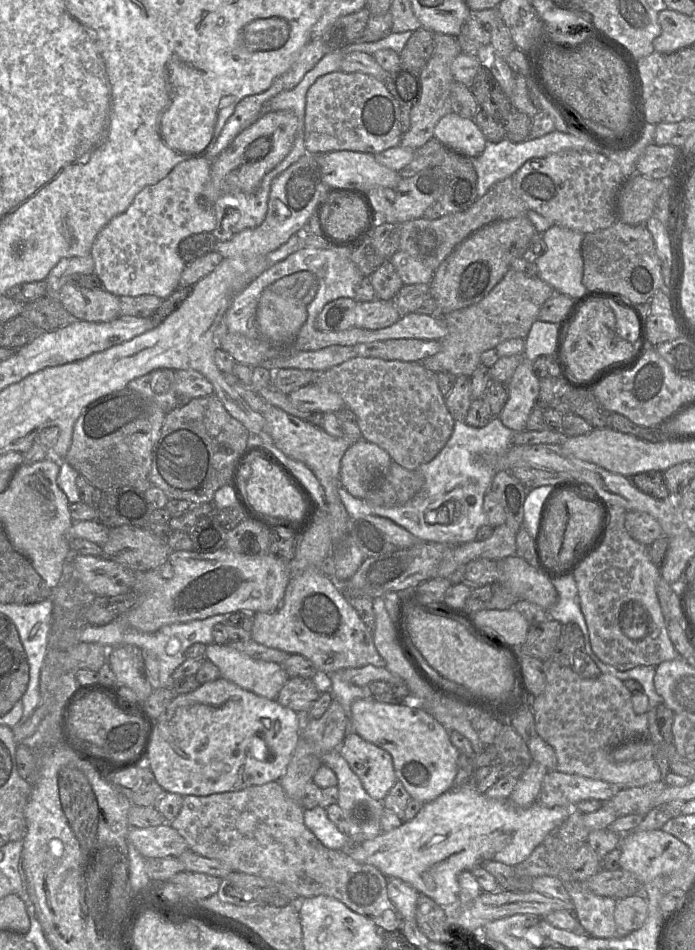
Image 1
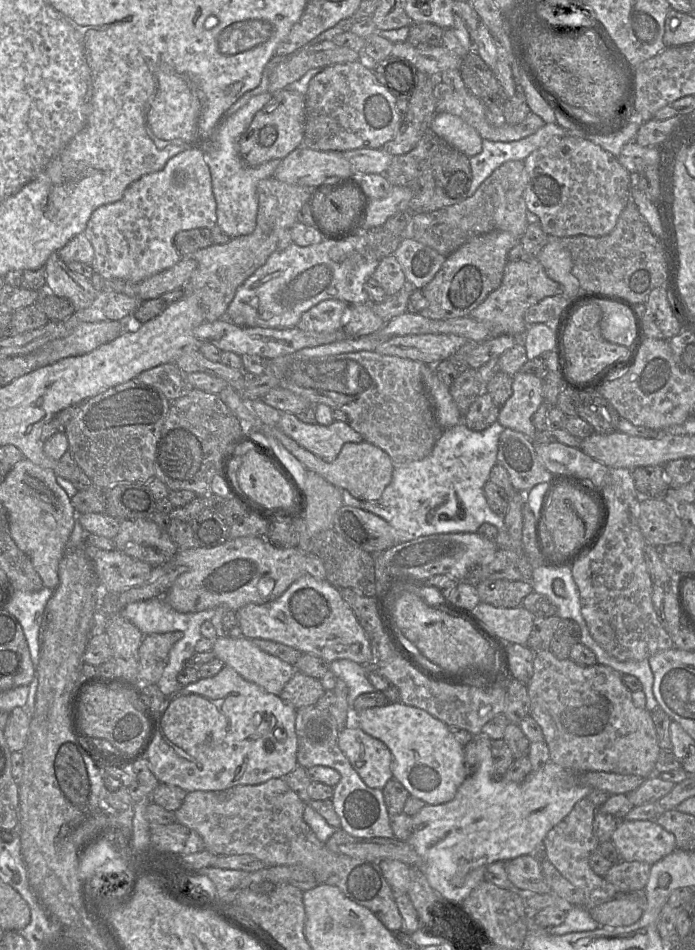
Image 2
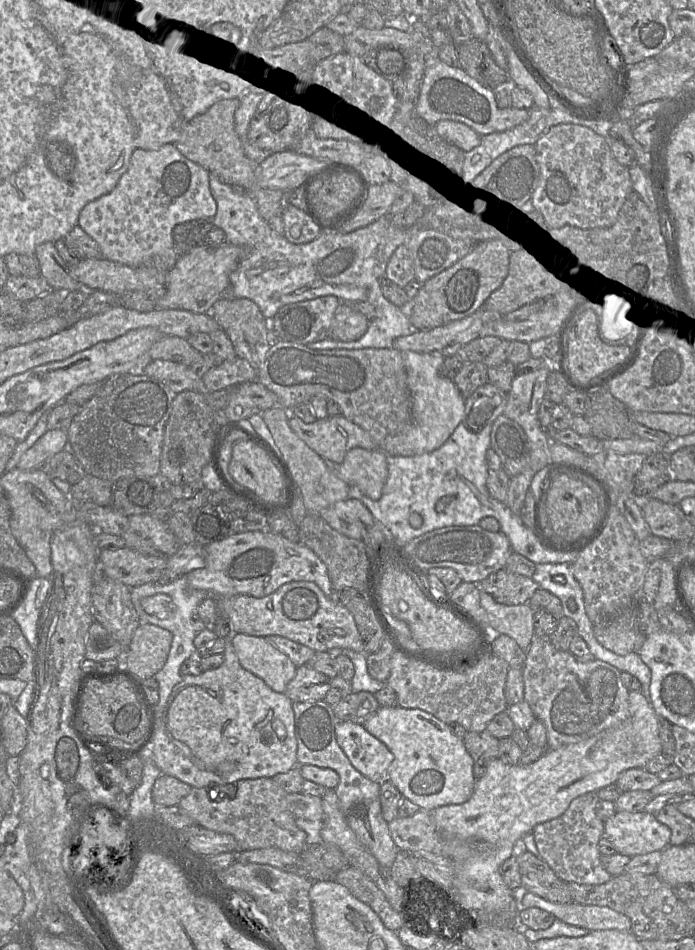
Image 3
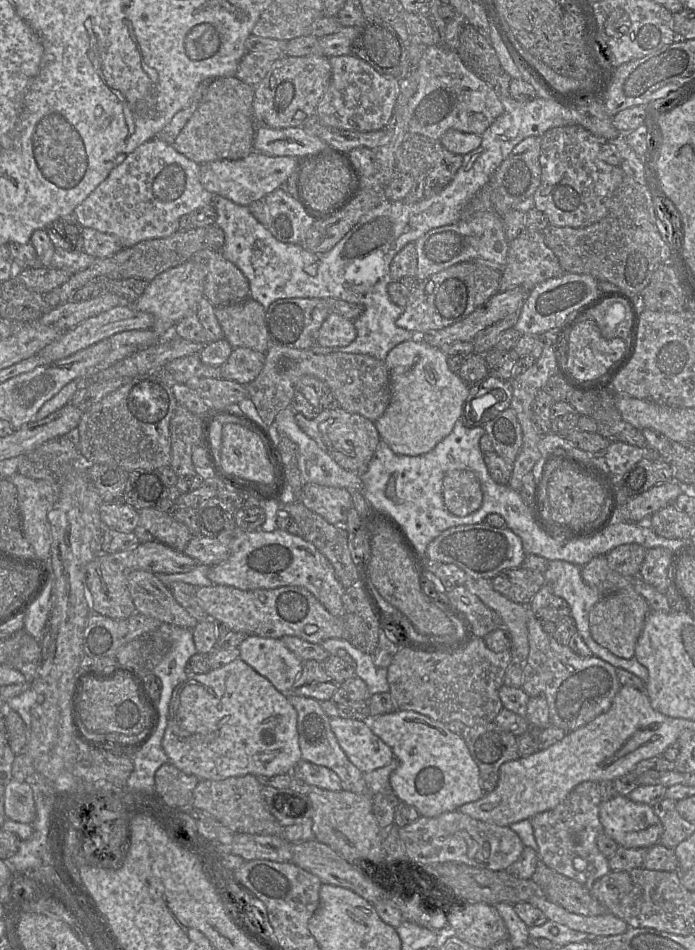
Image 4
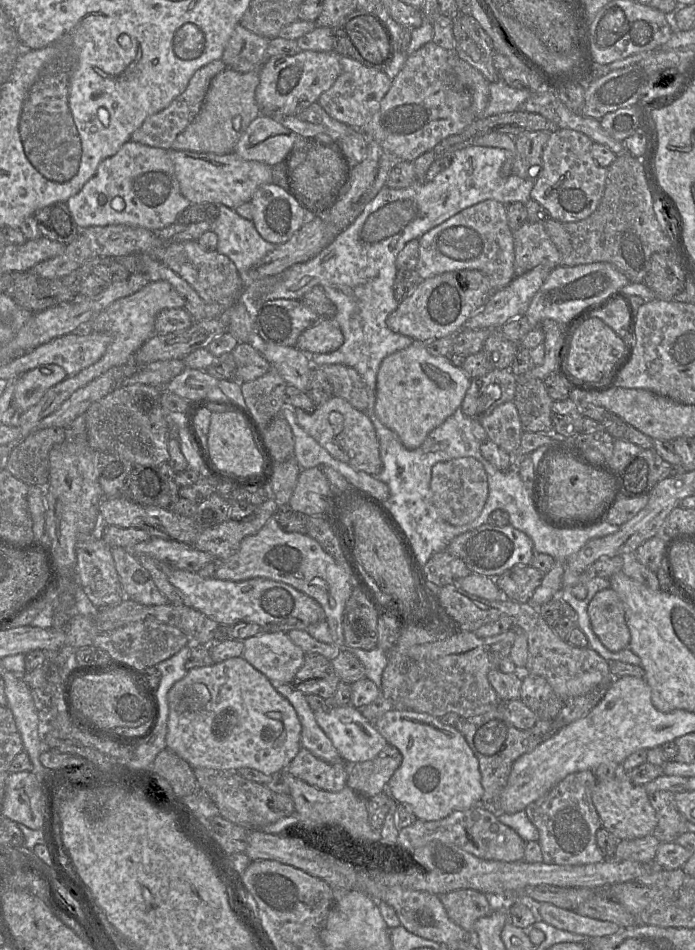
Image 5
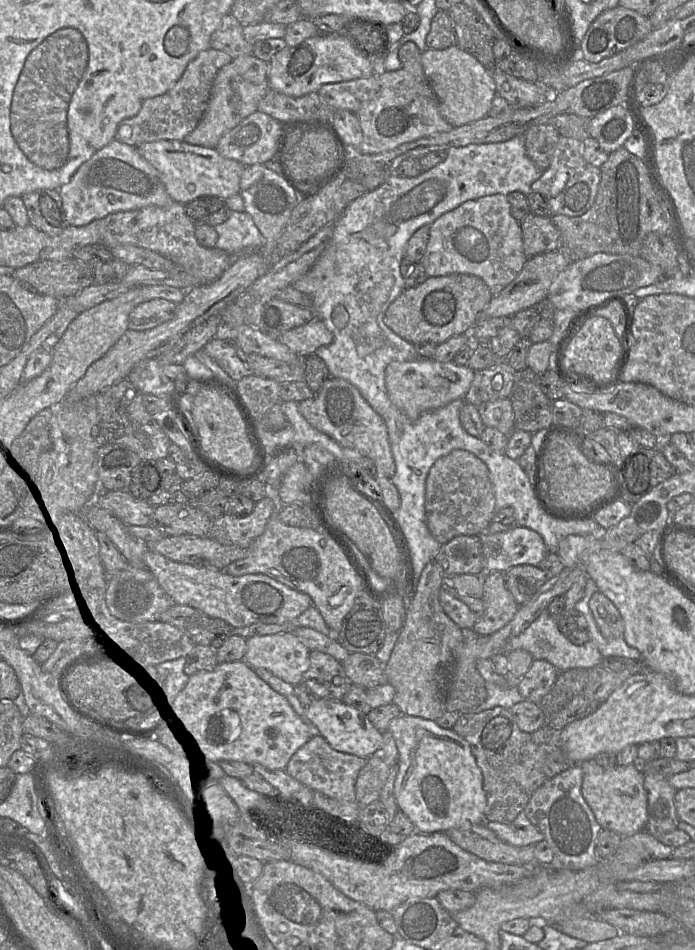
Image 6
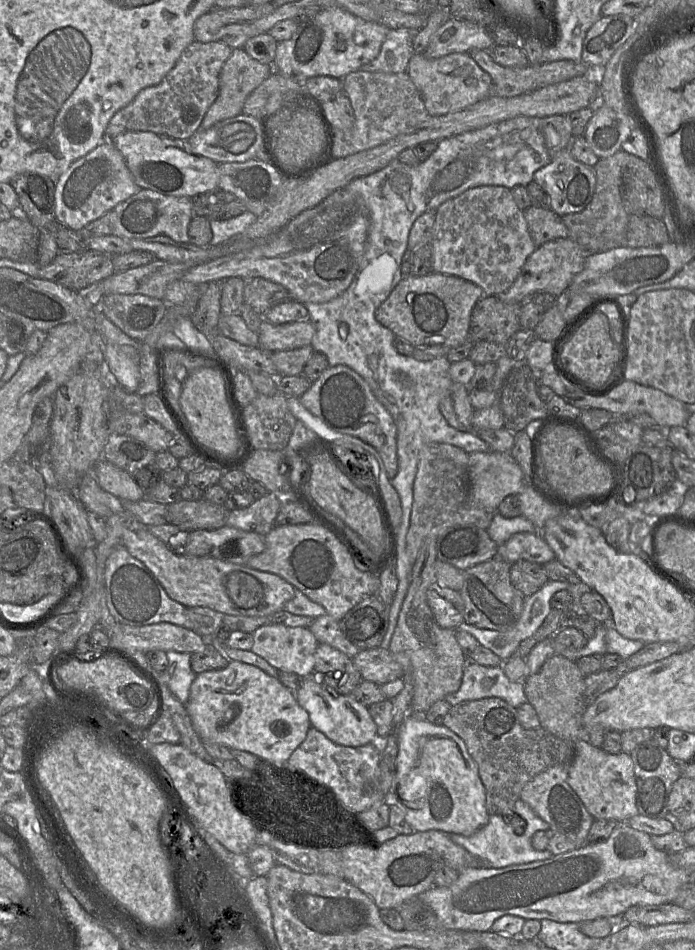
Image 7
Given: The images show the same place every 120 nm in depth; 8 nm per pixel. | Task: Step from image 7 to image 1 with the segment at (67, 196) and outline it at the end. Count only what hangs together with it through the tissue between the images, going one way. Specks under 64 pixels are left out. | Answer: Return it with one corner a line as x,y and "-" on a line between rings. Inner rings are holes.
197,157
177,164
162,180
143,188
125,212
114,217
97,235
91,256
94,273
101,280
103,289
117,297
153,295
168,298
178,287
186,263
178,255
179,243
193,234
212,232
217,220
211,206
202,201
202,193
210,176
212,161

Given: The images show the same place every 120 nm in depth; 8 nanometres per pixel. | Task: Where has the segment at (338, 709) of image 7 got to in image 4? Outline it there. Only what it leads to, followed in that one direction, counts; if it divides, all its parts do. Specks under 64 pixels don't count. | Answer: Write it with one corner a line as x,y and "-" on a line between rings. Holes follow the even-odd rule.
332,717
330,726
349,760
363,773
393,760
393,750
372,731
368,721

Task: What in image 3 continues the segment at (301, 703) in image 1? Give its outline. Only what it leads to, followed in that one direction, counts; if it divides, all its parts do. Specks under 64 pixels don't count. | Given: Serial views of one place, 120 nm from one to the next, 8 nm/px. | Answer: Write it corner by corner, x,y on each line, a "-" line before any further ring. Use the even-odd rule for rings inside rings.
305,664
297,668
284,693
292,702
305,702
323,700
330,688
330,678

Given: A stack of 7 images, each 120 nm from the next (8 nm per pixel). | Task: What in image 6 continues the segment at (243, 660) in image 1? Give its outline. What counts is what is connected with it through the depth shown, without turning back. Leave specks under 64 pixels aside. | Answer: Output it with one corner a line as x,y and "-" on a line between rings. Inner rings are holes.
284,632
248,638
242,660
253,669
264,668
285,682
297,685
309,668
309,653
293,632

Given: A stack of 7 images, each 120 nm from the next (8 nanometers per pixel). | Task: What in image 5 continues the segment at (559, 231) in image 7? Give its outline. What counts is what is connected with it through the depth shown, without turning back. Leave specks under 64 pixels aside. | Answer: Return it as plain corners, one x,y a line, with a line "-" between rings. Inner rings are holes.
526,221
513,231
513,239
515,277
536,266
545,266
552,270
561,265
561,255
543,223

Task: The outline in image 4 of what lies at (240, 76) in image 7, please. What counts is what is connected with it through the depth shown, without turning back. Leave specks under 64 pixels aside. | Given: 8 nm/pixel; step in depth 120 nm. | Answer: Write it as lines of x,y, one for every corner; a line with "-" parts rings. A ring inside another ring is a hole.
237,77
214,79
198,108
172,144
189,160
205,164
218,160
237,160
254,151
255,119
253,112
254,87

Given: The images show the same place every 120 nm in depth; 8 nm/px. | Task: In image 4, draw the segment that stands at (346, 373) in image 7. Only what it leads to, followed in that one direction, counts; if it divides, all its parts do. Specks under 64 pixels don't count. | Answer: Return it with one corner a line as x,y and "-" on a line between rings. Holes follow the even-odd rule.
342,408
320,409
314,419
296,413
295,421
300,429
312,438
342,468
361,474
368,467
380,441
376,425
369,419

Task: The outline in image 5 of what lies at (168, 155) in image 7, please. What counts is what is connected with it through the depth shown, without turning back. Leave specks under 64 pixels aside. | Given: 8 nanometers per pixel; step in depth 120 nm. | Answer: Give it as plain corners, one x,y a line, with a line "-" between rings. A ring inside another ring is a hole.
169,149
168,151
174,165
180,192
192,204
212,202
235,210
235,208
243,203
250,202
253,194
261,185
272,182
271,166
257,161
244,160
234,152
229,154
213,154
174,149

